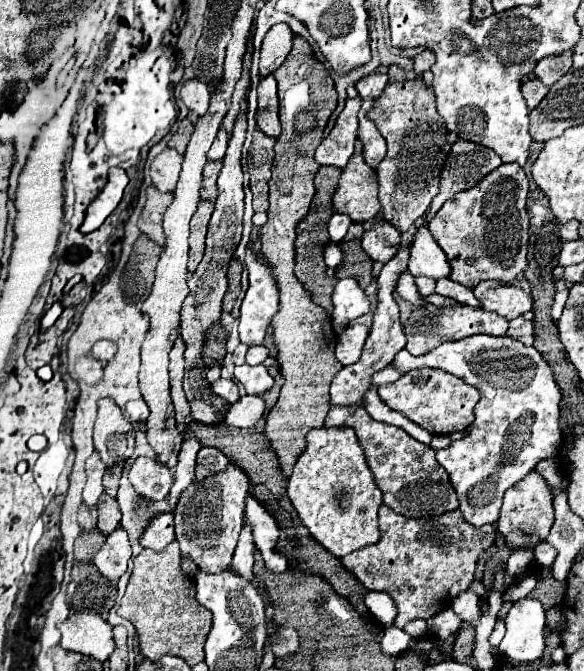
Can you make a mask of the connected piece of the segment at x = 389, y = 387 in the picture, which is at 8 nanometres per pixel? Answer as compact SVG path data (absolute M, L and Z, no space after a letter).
M437 368L411 370L403 374L397 382L379 386L379 396L391 410L401 412L411 422L419 424L431 434L453 434L465 430L467 424L475 418L473 408L481 398L479 390L465 384L461 378Z

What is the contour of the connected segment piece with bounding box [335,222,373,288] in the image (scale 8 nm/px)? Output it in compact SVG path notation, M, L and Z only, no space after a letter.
M353 222L349 226L347 236L341 242L345 258L335 268L335 276L337 278L355 278L361 288L367 288L373 280L373 272L371 272L373 260L361 248L361 234L363 234L363 226L359 222Z

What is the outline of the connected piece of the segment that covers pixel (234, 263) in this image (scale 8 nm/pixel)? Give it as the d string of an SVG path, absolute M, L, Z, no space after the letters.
M233 258L229 264L229 290L227 290L225 300L223 300L223 312L231 312L231 308L235 306L235 300L241 292L241 272L243 272L241 262Z

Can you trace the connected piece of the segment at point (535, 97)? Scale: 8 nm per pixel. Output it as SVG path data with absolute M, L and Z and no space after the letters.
M533 78L533 80L525 82L521 90L523 90L523 98L527 100L529 110L533 110L533 108L535 108L535 106L545 98L545 94L549 92L549 88L547 88L547 86L543 86L537 78Z

